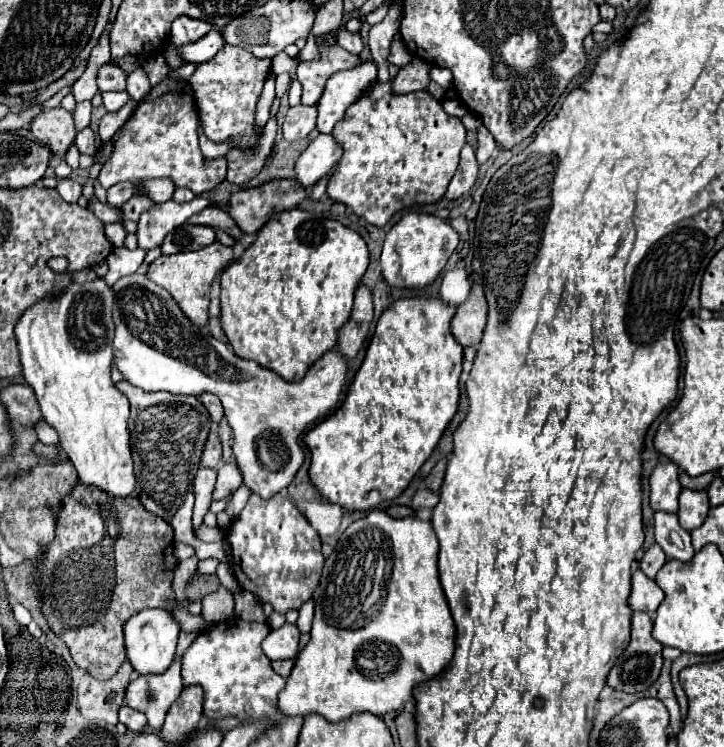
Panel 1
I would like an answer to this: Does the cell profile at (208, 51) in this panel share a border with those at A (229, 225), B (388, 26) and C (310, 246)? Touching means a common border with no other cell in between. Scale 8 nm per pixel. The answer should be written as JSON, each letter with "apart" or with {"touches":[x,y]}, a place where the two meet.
{"A":"apart","B":"apart","C":"apart"}

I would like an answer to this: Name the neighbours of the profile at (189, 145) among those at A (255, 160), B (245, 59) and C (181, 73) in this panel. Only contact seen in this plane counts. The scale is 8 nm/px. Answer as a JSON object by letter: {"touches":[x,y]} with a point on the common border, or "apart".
{"A":{"touches":[226,167]},"B":{"touches":[194,100]},"C":{"touches":[177,80]}}

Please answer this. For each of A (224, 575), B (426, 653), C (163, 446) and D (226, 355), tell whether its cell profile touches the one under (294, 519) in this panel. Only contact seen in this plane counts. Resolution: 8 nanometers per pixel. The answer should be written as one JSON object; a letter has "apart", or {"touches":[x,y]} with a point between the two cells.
{"A":{"touches":[234,575]},"B":{"touches":[319,579]},"C":{"touches":[229,549]},"D":{"touches":[269,497]}}

